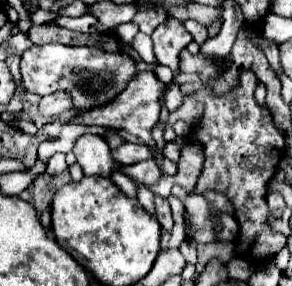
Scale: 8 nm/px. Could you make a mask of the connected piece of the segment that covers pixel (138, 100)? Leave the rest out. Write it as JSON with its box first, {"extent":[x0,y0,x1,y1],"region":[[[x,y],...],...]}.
{"extent":[71,69,167,151],"region":[[[149,69],[149,71],[141,71],[135,79],[129,81],[127,89],[115,97],[107,107],[97,107],[91,111],[85,111],[83,115],[71,117],[73,123],[83,123],[83,125],[107,125],[113,129],[125,129],[131,135],[139,137],[145,145],[151,147],[151,151],[157,151],[157,143],[151,137],[151,129],[153,125],[159,121],[159,113],[161,113],[161,99],[167,91],[167,83],[159,81],[157,75]]]}

